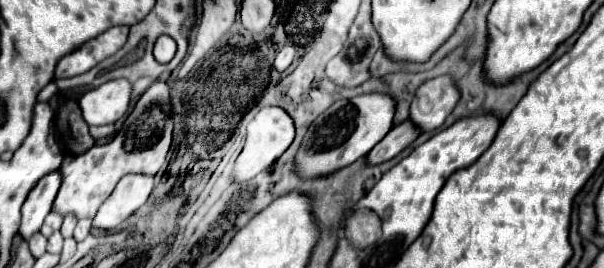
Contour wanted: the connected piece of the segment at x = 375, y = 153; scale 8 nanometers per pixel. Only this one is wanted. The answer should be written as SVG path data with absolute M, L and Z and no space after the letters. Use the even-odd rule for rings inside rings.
M410 118L404 120L402 124L394 126L384 136L384 140L380 140L380 144L376 144L368 152L368 164L382 164L386 160L392 160L396 154L406 150L420 134L422 134L422 130L416 128L416 124Z

